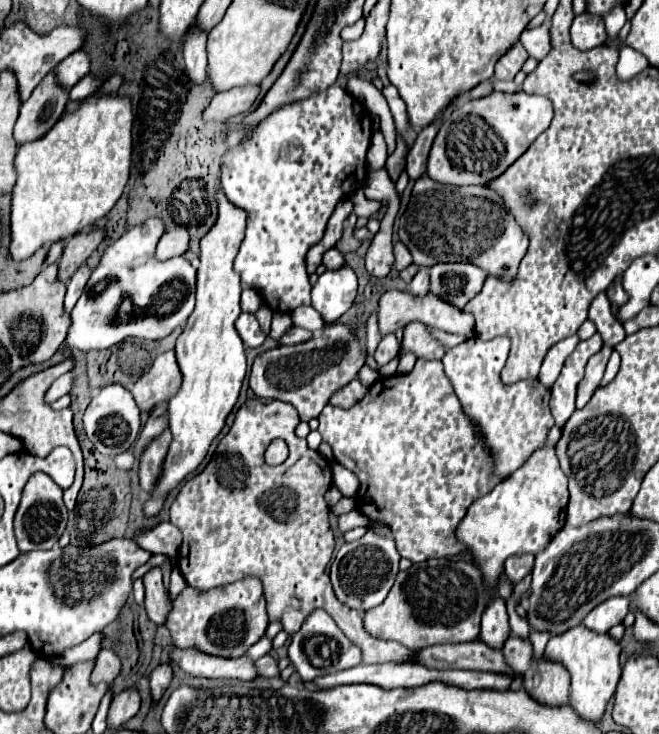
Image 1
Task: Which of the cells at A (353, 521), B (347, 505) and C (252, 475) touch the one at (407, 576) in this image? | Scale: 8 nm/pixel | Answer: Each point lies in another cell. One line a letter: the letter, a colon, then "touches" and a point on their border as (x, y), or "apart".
A: apart
B: apart
C: touches (381, 638)

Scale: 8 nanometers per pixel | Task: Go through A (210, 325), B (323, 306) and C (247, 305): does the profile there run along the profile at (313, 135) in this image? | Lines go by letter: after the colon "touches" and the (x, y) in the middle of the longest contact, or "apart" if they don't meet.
A: touches (243, 234)
B: touches (310, 294)
C: touches (256, 292)

